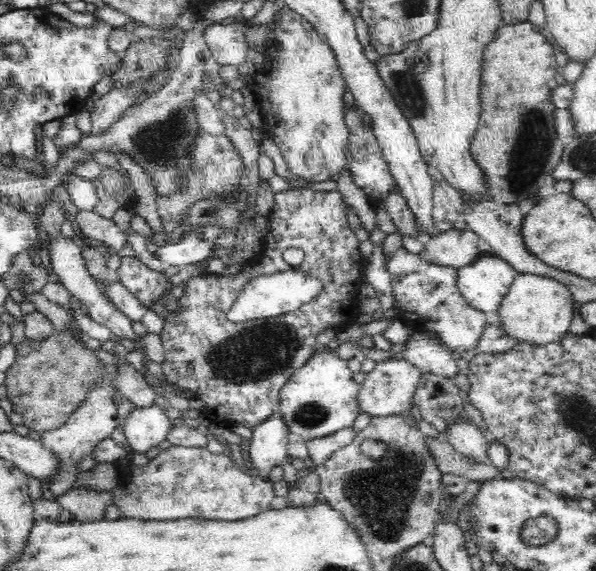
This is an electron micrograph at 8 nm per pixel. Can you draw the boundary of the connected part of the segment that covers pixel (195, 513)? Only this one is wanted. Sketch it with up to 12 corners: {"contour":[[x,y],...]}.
{"contour":[[171,445],[117,459],[119,519],[236,521],[272,482],[227,452]]}

